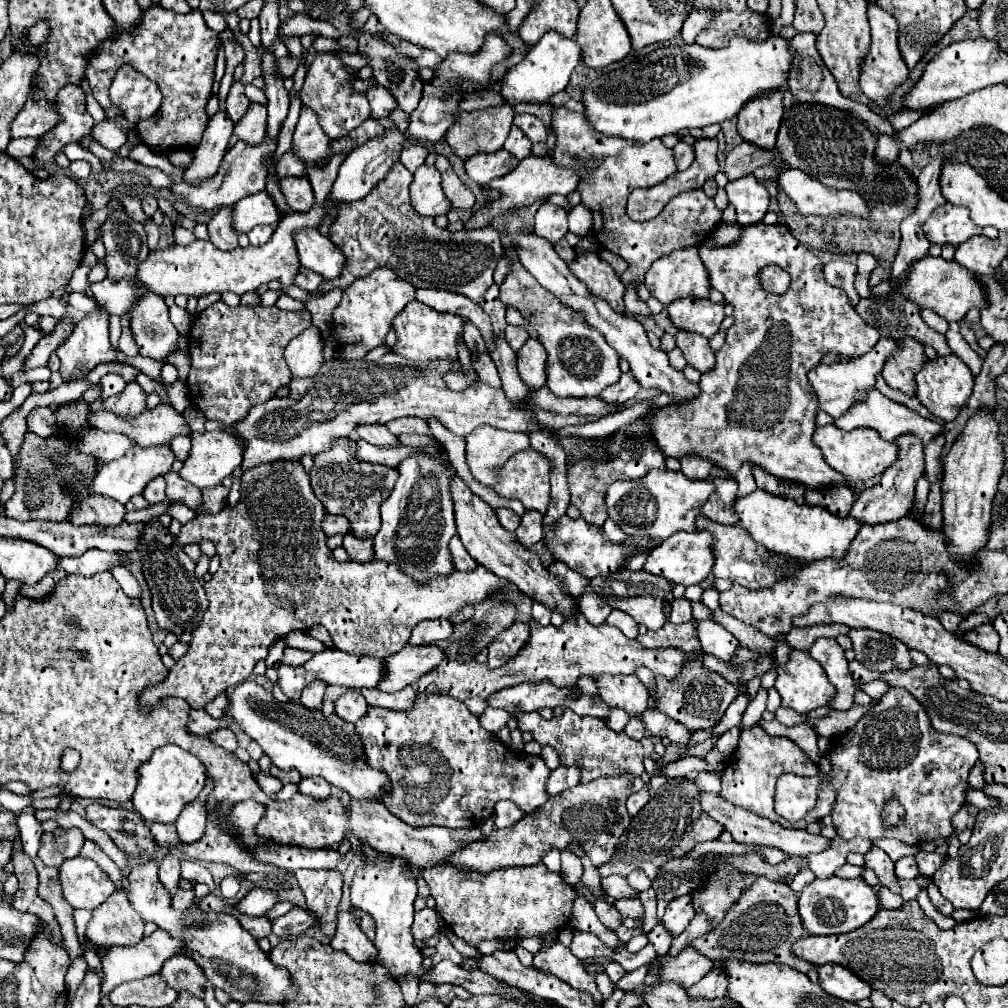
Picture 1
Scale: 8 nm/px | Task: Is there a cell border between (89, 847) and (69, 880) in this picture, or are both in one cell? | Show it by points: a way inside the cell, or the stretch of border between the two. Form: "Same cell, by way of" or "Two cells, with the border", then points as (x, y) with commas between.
Two cells, with the border (79, 855), (82, 858), (93, 860), (106, 872), (117, 887)

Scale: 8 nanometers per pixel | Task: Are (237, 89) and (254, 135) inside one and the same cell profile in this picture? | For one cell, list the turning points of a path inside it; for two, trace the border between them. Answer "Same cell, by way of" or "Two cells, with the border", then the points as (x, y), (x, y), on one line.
Two cells, with the border (235, 123), (238, 123), (242, 119), (242, 116), (244, 116), (244, 114), (246, 113), (247, 105), (250, 105), (251, 102)

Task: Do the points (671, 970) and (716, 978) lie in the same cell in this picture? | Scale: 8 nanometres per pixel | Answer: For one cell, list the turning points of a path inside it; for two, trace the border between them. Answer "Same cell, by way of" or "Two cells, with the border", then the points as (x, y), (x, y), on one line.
Two cells, with the border (687, 989), (690, 988), (690, 986), (697, 984), (710, 970), (712, 970), (712, 968), (715, 965)

